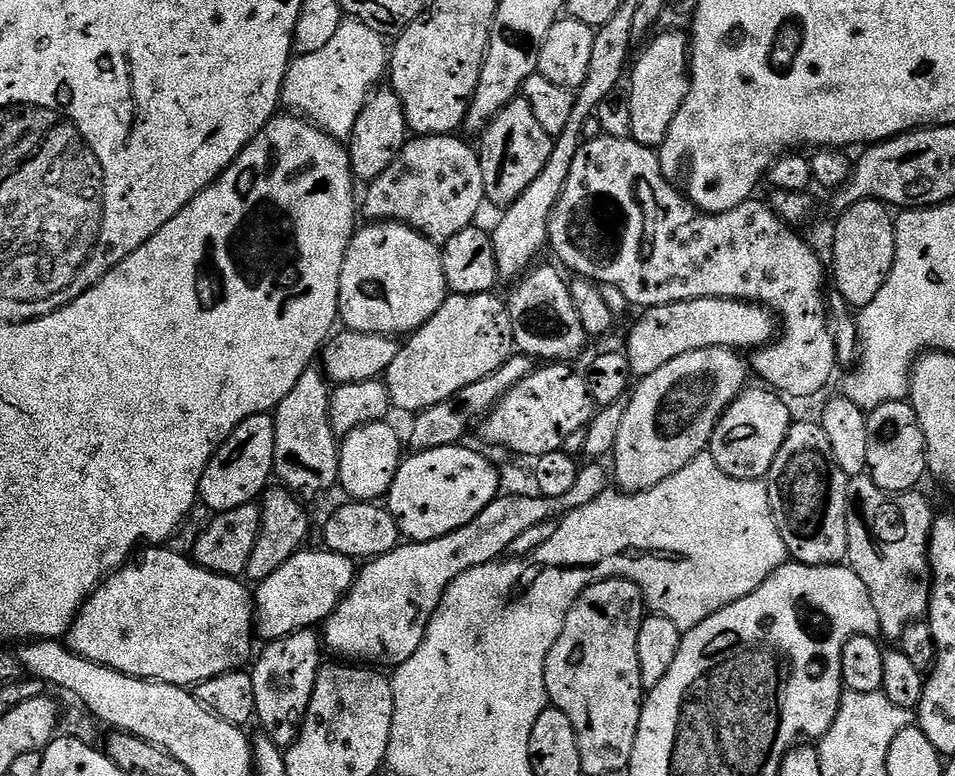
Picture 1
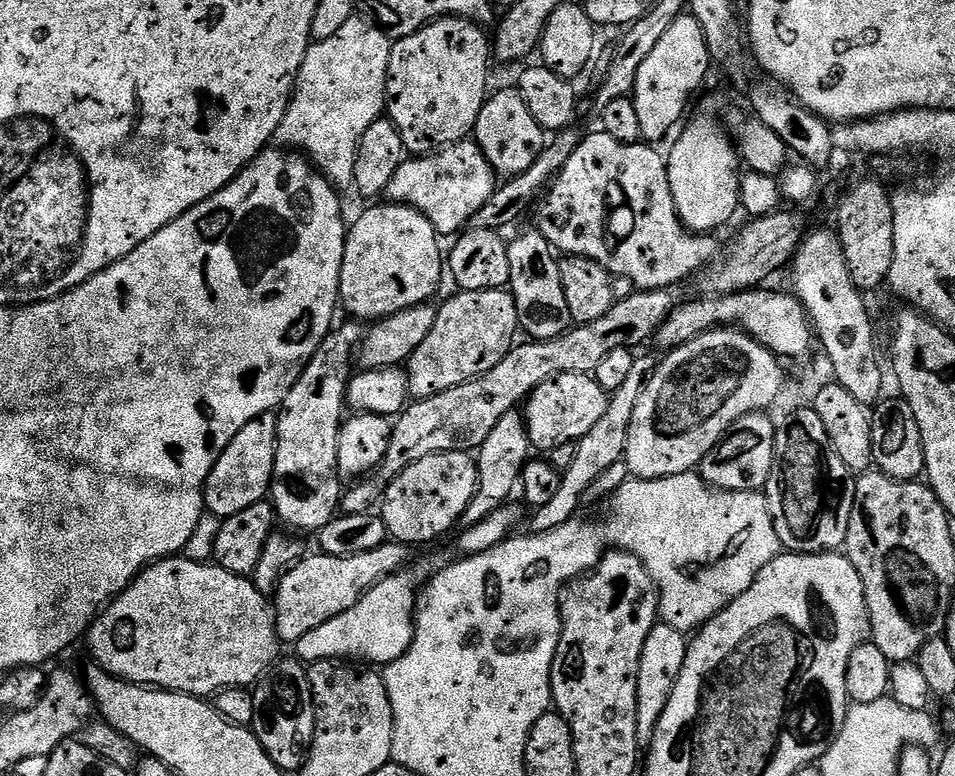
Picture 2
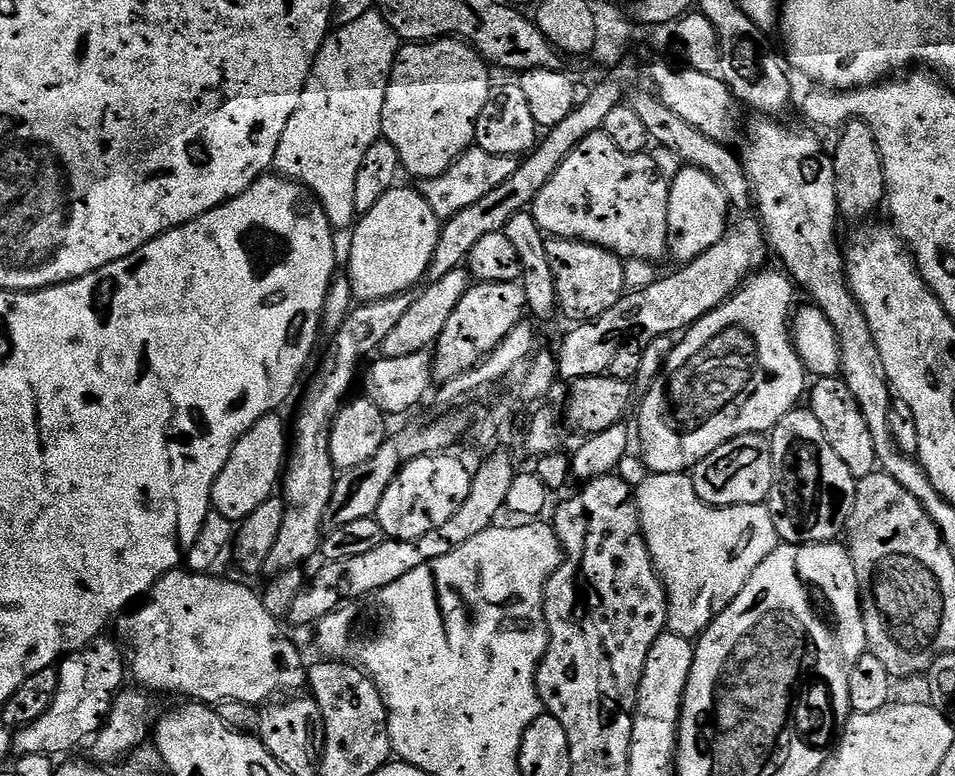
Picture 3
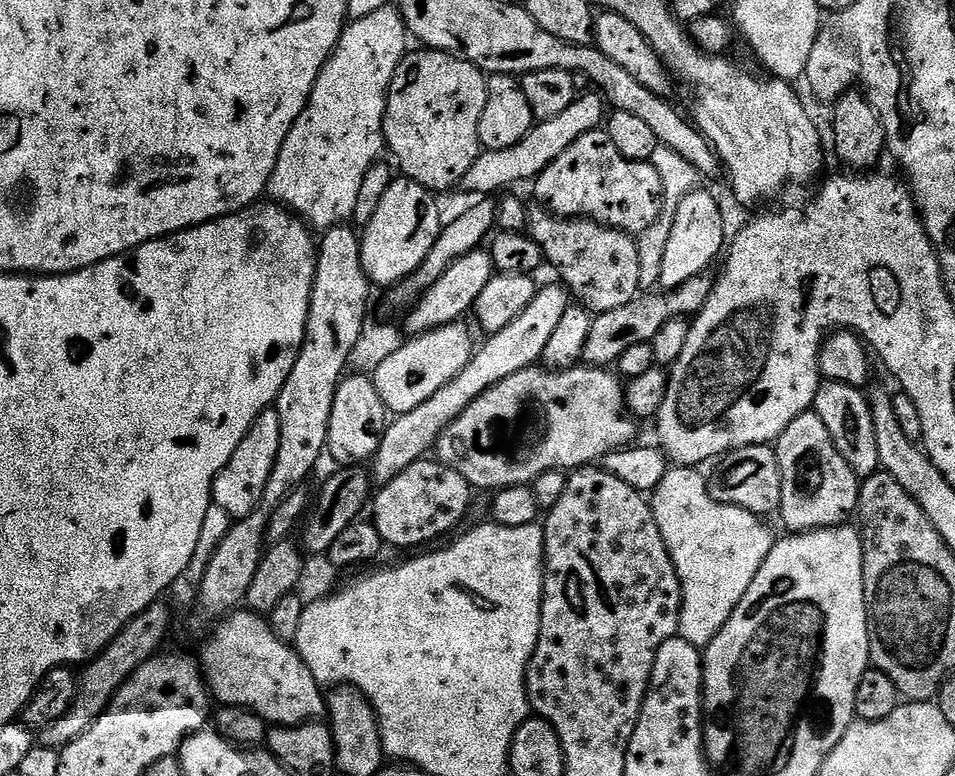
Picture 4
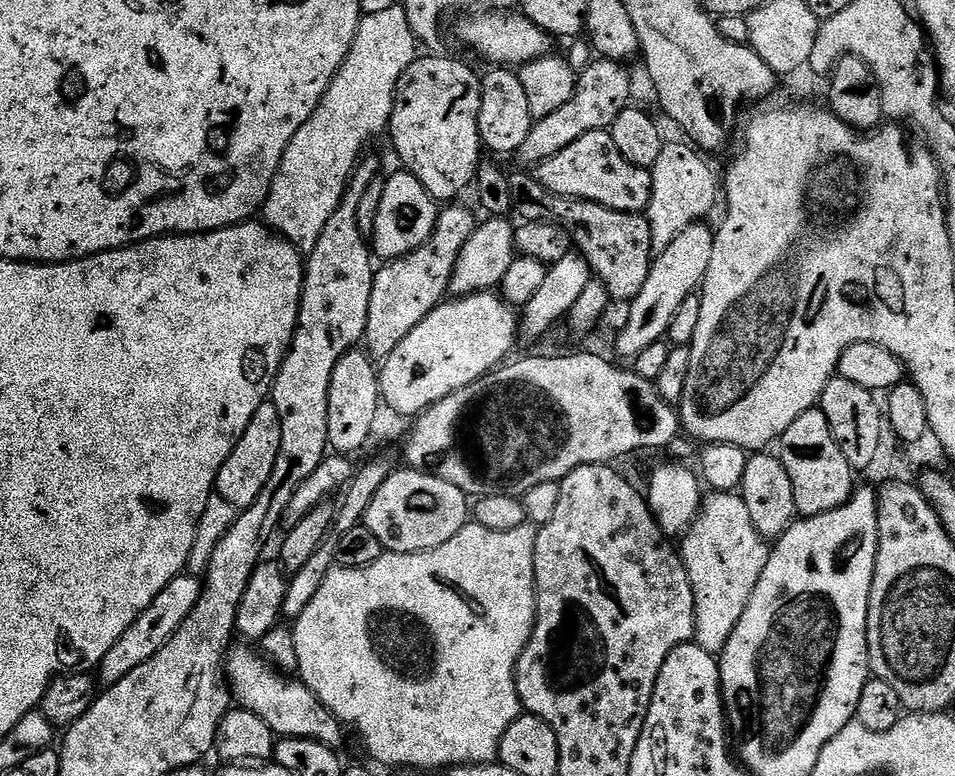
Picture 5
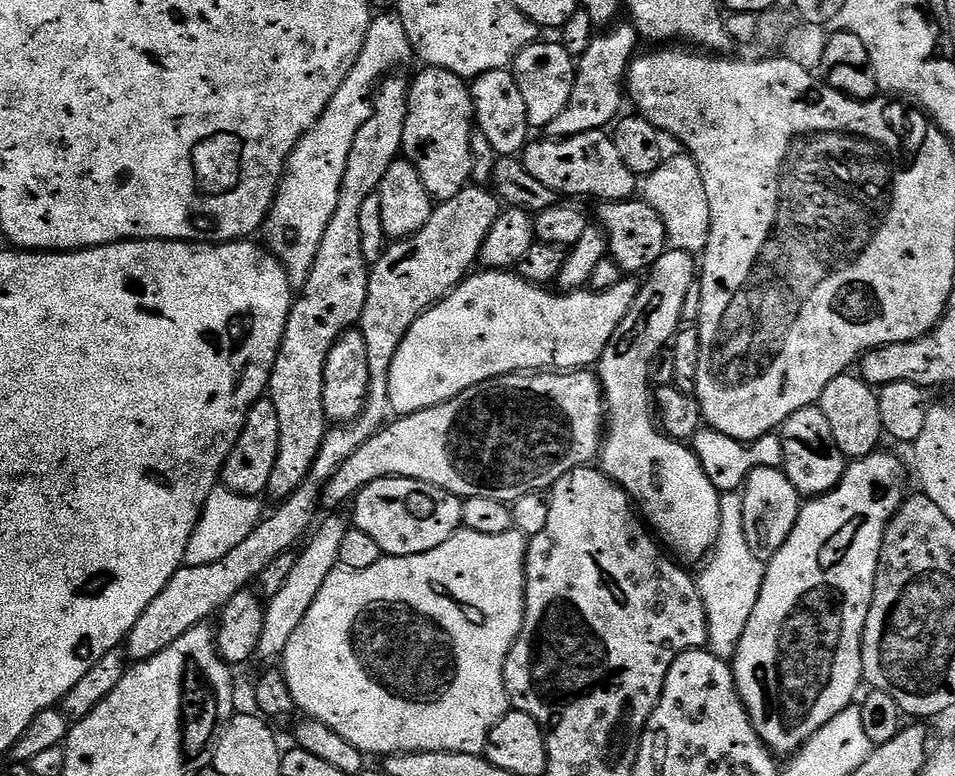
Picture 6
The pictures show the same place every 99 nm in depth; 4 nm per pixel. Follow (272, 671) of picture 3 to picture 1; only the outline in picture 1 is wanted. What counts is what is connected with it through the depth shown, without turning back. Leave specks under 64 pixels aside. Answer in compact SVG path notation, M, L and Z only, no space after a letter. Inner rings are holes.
M148 546L143 550L137 551L123 568L117 568L111 576L105 576L101 580L100 585L88 595L88 601L80 608L76 621L72 623L72 628L68 631L66 637L68 647L76 655L86 658L90 662L101 664L107 668L113 668L127 676L133 676L139 680L157 680L163 684L173 684L179 688L186 689L191 689L193 686L206 682L210 678L218 678L218 674L226 674L233 670L243 669L254 656L252 640L254 641L256 606L253 593L250 591L250 588L247 588L249 585L243 579L235 576L223 576L217 572L201 568L193 563L188 556L173 552L171 547L168 546Z

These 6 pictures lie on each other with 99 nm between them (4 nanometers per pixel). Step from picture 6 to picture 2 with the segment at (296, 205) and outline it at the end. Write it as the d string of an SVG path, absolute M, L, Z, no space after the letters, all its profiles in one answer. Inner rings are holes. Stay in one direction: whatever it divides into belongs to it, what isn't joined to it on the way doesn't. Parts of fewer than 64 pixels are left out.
M354 14L350 22L346 22L346 26L335 32L334 38L313 42L306 50L302 70L298 70L292 101L288 103L288 109L278 126L274 140L277 145L287 146L311 160L337 189L352 188L354 162L358 158L362 134L366 134L366 130L370 130L370 126L374 126L374 122L385 115L392 46L393 41L377 24Z

